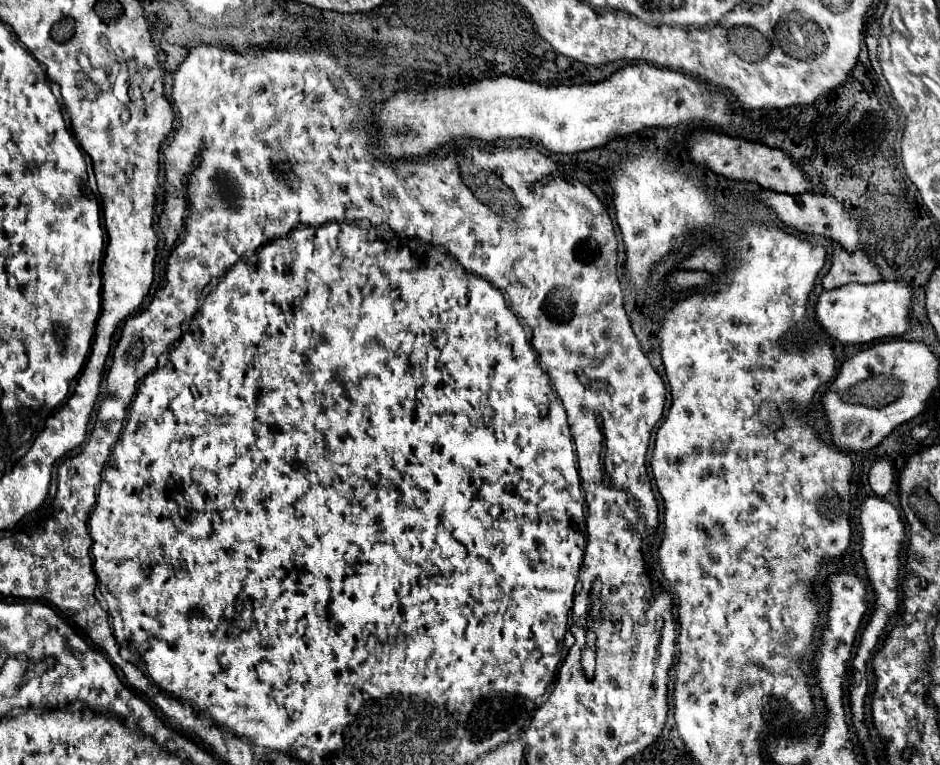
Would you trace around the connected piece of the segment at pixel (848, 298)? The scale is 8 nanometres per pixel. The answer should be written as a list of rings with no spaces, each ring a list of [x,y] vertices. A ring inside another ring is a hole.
[[[875,282],[875,284],[849,284],[837,290],[823,290],[815,306],[815,316],[817,322],[825,328],[825,332],[829,332],[829,336],[837,338],[843,344],[865,344],[879,338],[897,338],[909,330],[911,288],[905,282],[897,282],[897,284]]]

